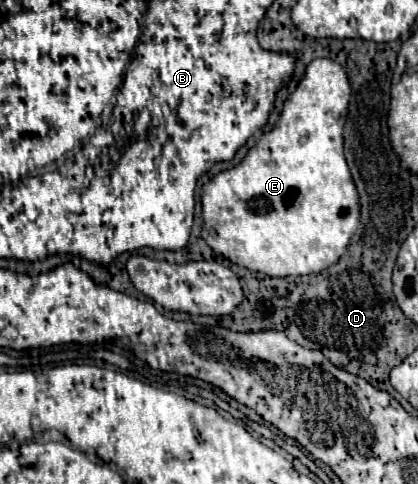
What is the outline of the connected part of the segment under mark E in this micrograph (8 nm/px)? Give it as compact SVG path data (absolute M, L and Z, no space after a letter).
M314 59L308 67L304 77L300 79L298 87L288 95L288 99L284 101L284 109L280 119L276 121L276 125L262 133L262 137L256 141L256 145L244 155L244 159L232 167L232 169L224 169L218 175L214 175L206 185L202 185L200 189L200 199L202 199L202 239L214 249L216 255L226 257L228 261L246 267L250 271L260 271L264 275L270 277L288 277L288 275L310 275L310 273L320 273L320 269L326 269L328 265L336 263L340 259L340 255L344 253L344 249L348 247L356 225L360 221L360 205L358 205L358 193L356 193L356 185L352 181L352 175L348 171L348 165L344 161L344 143L342 143L342 129L344 129L344 113L348 113L348 97L350 97L350 85L348 85L348 77L344 73L344 69L334 63L332 59Z

